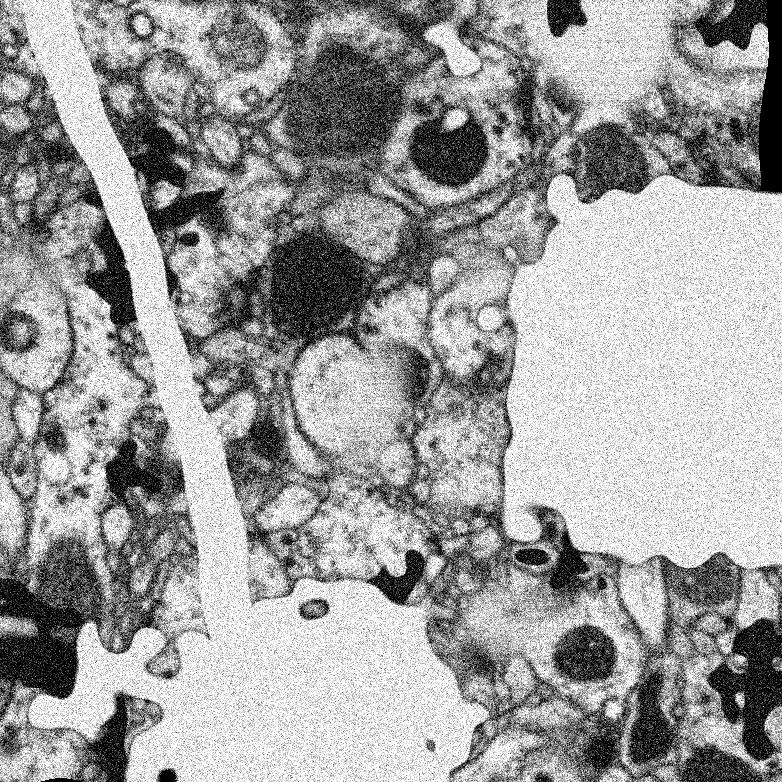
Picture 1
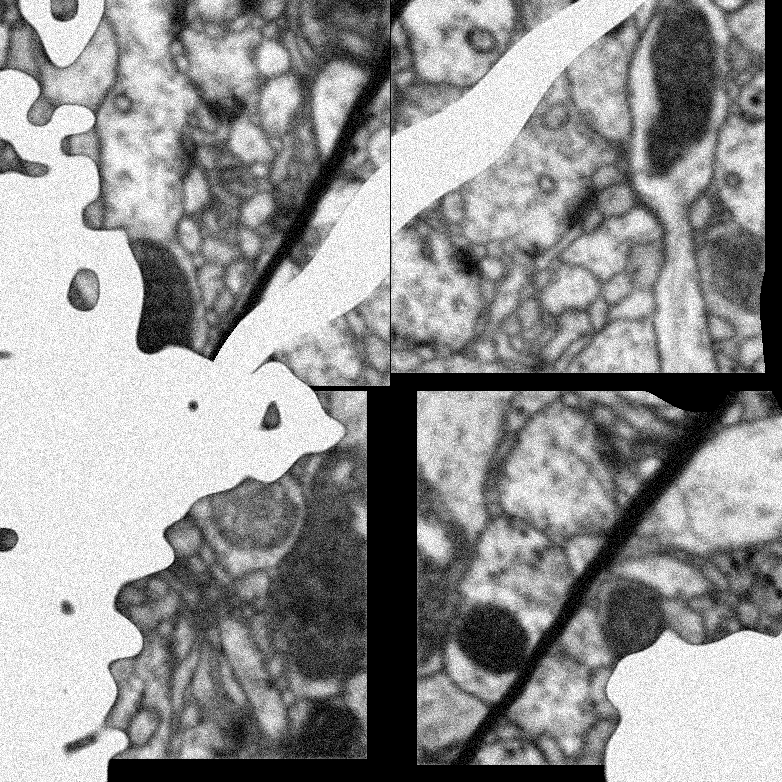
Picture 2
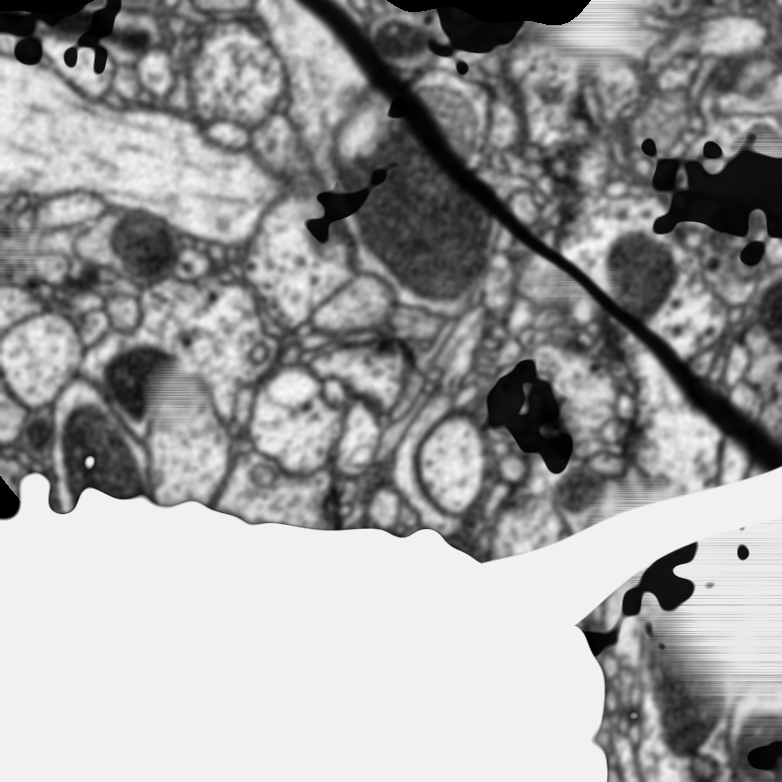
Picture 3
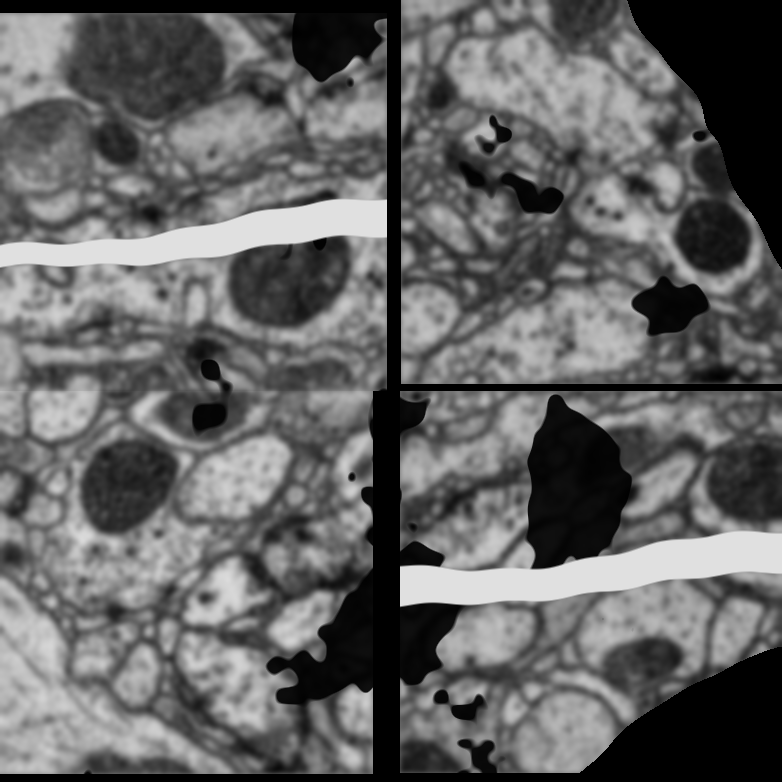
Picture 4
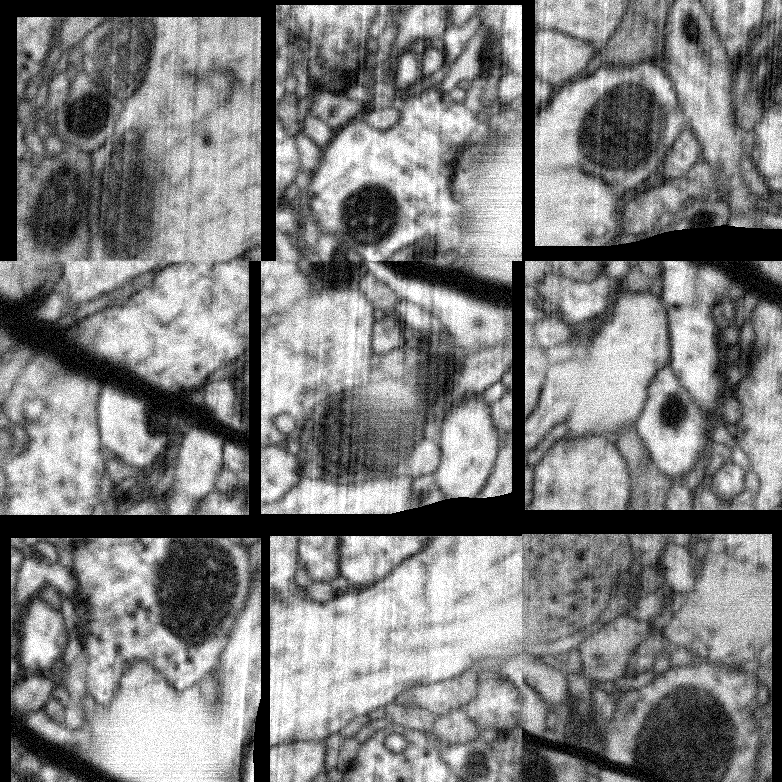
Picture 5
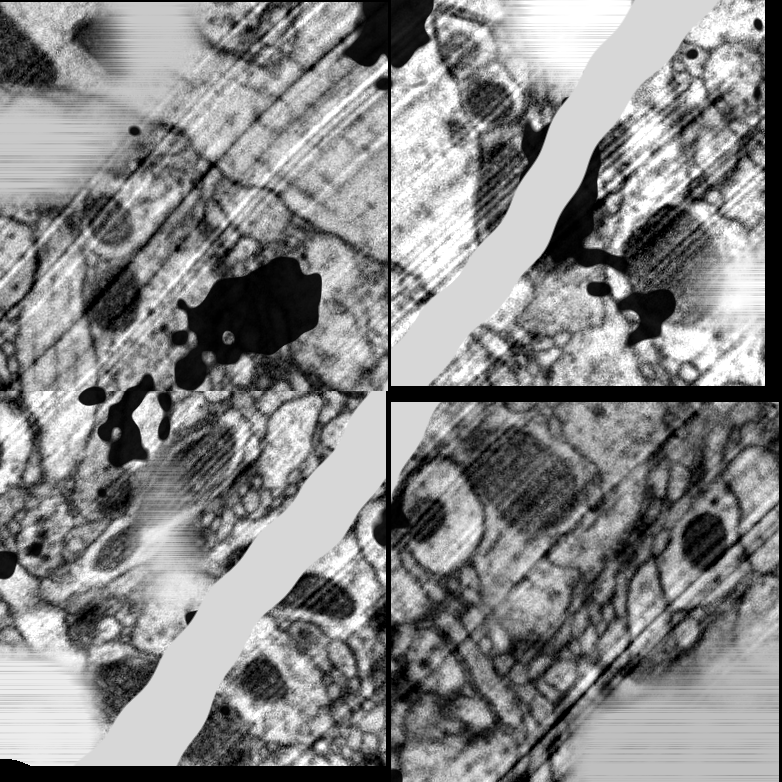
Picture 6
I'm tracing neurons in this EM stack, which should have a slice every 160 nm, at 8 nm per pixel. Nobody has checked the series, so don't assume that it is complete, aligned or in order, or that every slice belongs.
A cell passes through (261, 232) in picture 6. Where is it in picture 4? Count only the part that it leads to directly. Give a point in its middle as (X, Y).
(136, 684)

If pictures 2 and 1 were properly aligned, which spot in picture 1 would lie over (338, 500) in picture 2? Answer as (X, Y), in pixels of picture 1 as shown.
(329, 33)

